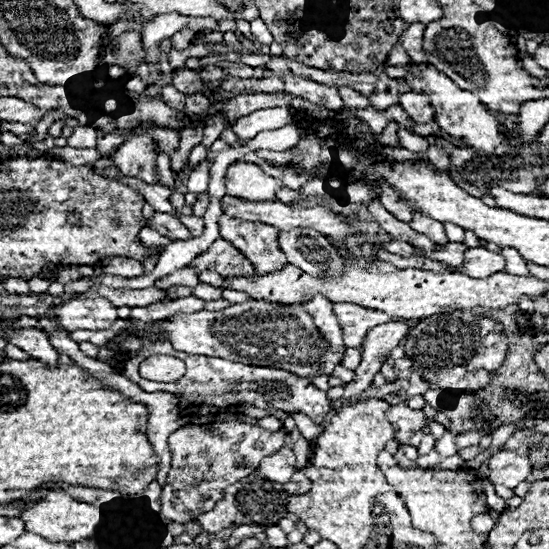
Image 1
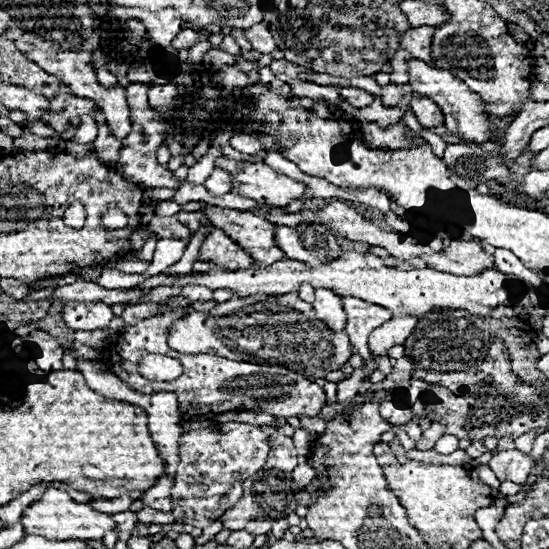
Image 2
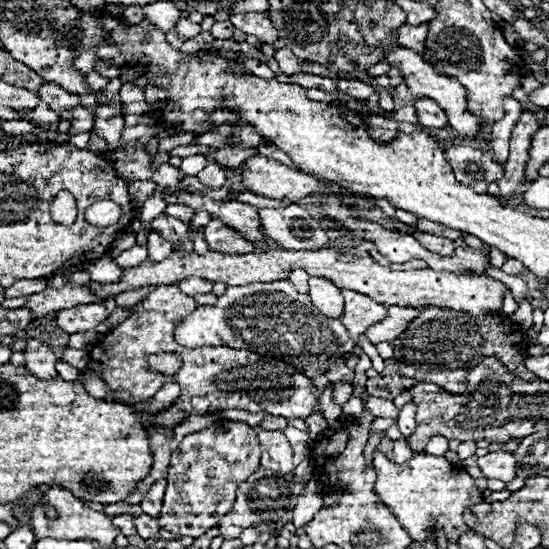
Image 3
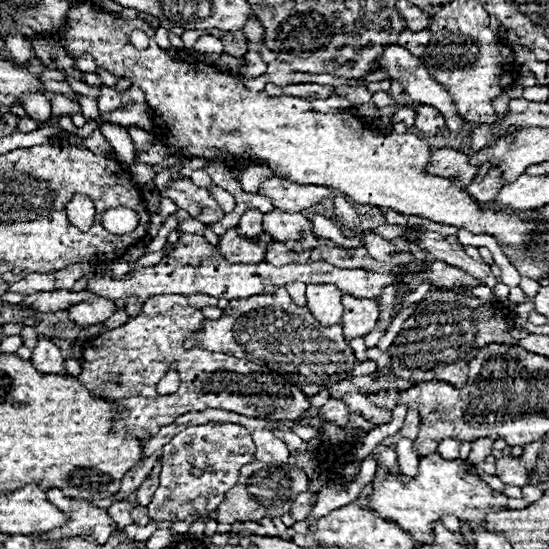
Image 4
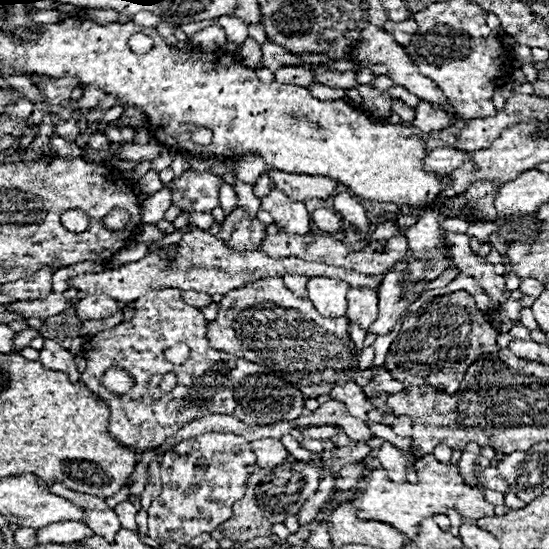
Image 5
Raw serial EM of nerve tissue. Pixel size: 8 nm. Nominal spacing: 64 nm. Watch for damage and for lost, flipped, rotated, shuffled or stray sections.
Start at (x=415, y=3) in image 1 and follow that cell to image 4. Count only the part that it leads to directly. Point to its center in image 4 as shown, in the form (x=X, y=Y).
(x=415, y=19)

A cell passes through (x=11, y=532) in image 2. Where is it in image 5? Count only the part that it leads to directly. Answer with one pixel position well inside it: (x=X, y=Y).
(x=27, y=537)

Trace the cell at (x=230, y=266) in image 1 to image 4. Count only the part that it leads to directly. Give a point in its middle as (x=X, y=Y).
(x=237, y=249)

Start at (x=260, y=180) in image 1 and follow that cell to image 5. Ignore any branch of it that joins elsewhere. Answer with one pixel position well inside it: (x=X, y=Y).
(x=299, y=189)

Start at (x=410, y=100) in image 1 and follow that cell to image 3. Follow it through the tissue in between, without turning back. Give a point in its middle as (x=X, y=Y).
(x=430, y=116)

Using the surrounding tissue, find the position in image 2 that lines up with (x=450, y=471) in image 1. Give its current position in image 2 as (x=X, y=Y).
(x=455, y=466)

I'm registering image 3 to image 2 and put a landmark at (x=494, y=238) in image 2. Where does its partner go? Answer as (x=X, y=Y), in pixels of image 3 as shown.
(x=507, y=246)

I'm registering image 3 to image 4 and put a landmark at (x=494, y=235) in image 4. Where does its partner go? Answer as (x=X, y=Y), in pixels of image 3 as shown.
(x=509, y=246)

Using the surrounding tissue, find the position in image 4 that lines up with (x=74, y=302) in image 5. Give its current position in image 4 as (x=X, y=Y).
(x=74, y=301)

